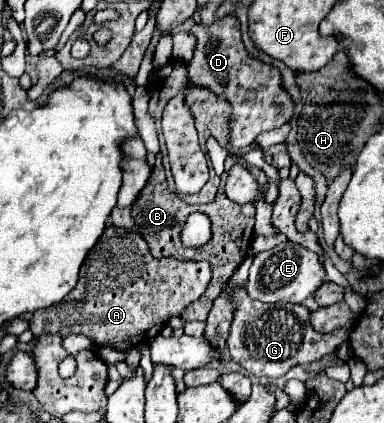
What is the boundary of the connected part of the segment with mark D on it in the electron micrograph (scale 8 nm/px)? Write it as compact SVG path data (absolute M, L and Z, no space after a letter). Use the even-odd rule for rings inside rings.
M224 16L210 26L194 24L190 34L196 36L194 58L186 64L188 82L198 88L208 88L216 96L230 102L230 146L246 148L260 132L284 126L292 116L294 104L280 86L280 72L264 62L248 56L240 40L240 22L236 16Z

